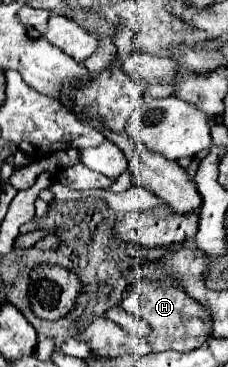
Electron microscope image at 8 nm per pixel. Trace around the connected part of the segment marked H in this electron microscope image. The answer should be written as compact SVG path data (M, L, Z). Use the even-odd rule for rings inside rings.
M140 279L122 301L122 307L132 315L142 317L150 325L152 333L148 335L148 345L152 351L166 351L168 347L178 347L178 351L192 351L196 345L202 345L212 333L210 309L192 299L182 287L170 283L150 283L146 279Z

